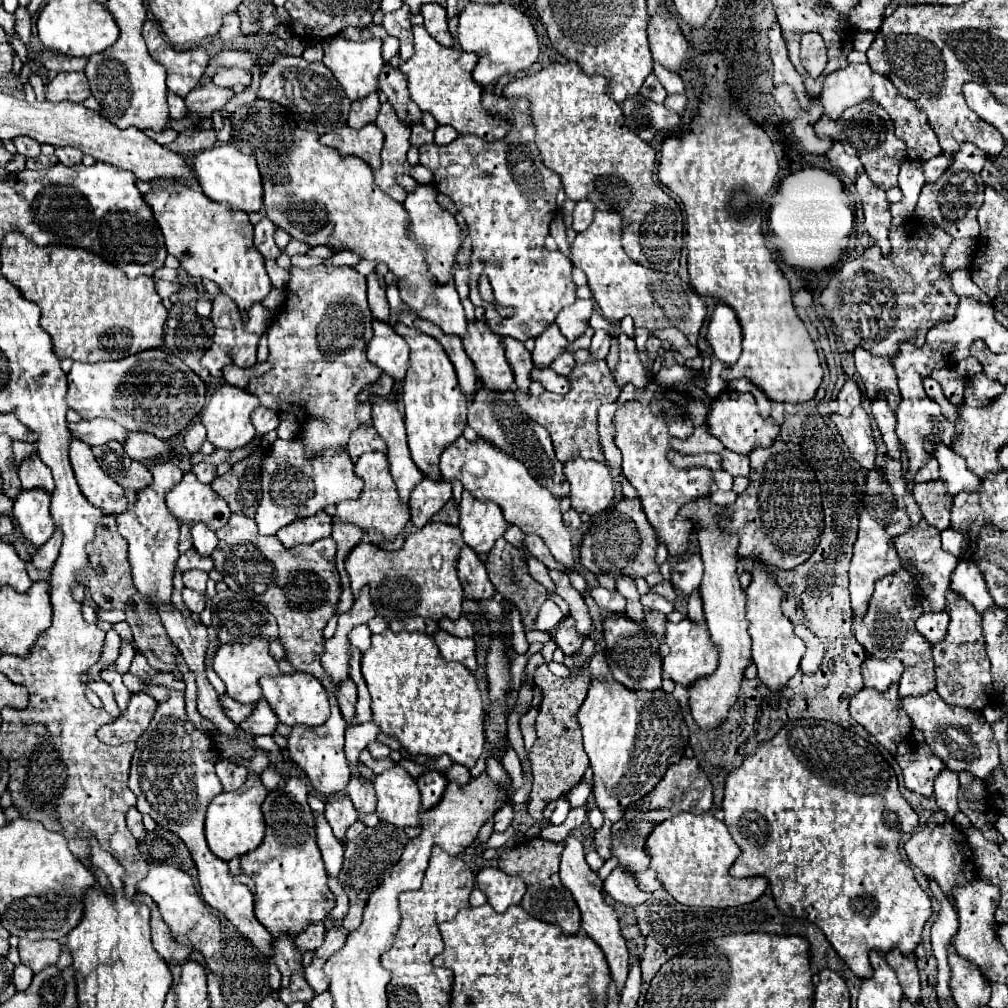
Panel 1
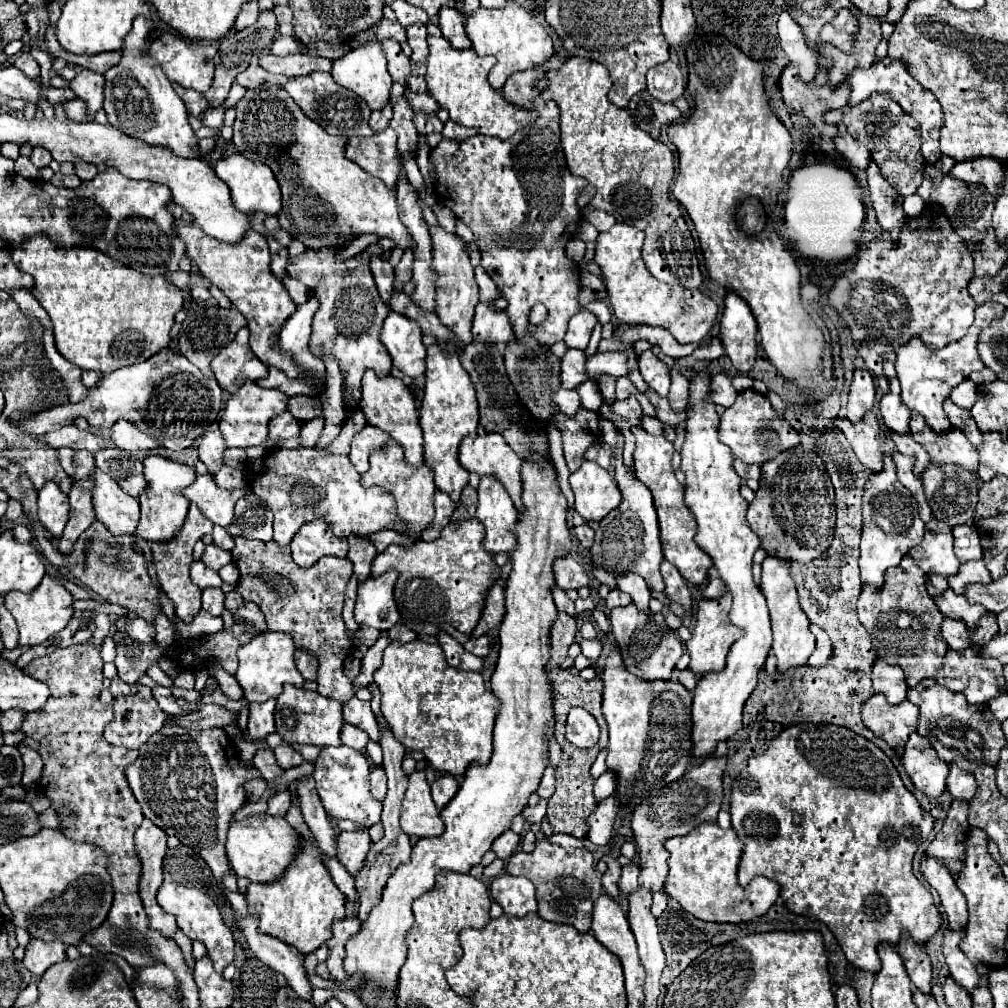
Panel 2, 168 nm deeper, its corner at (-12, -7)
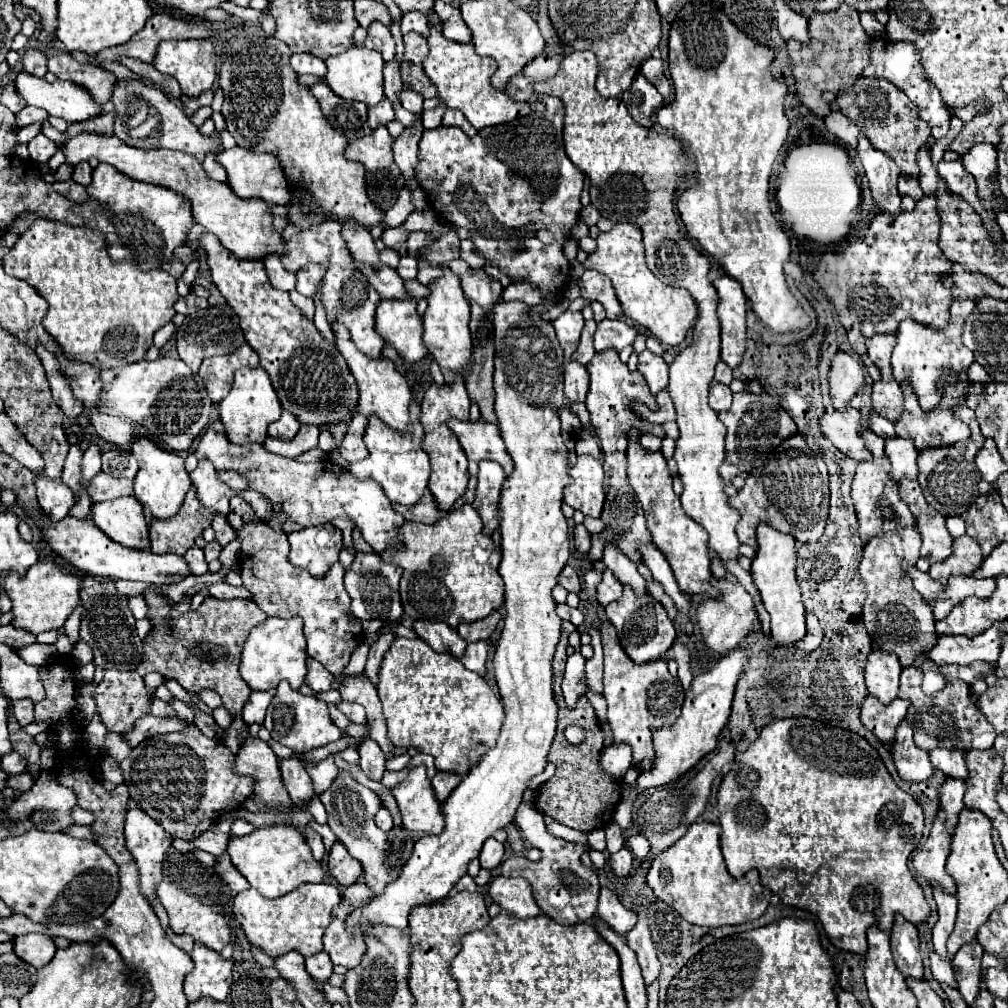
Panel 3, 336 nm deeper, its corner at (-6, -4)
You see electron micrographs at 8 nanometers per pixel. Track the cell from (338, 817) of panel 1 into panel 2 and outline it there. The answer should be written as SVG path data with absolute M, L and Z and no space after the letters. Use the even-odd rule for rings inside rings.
M341 831L337 837L337 845L339 845L339 861L351 875L355 875L355 871L359 871L371 847L369 833L367 831L355 831L355 833Z

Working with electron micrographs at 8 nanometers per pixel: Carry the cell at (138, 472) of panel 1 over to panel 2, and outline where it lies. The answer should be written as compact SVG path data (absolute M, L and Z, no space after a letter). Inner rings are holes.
M133 475L133 477L127 477L127 479L119 481L119 487L131 497L139 497L139 493L147 487L147 481L145 481L143 475Z

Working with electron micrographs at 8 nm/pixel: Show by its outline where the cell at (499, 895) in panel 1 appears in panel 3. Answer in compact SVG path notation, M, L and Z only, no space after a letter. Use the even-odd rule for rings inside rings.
M505 876L493 878L493 882L489 884L489 896L503 910L519 918L531 918L541 912L533 898L531 884L525 878L505 878Z

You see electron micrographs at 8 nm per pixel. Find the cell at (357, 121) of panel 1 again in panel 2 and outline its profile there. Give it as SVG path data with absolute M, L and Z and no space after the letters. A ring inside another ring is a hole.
M385 105L383 109L379 111L373 111L371 113L371 119L369 119L369 125L371 129L377 133L377 131L385 131L389 127L389 121L393 117L393 107L391 105Z

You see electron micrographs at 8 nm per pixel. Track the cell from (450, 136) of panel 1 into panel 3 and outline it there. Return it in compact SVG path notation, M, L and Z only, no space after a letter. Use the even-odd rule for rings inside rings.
M447 110L445 112L445 116L443 116L443 124L445 126L459 126L467 136L475 136L477 134L477 130L467 122L467 118L459 112L459 110Z

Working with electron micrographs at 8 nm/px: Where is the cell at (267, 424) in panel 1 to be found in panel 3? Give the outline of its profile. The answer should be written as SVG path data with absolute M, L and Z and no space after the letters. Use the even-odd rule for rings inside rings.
M283 412L281 418L269 426L269 436L271 438L277 438L277 440L291 440L299 430L299 424L297 424L297 418L291 414L291 412Z

